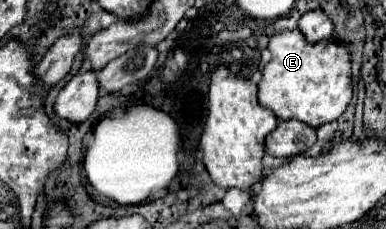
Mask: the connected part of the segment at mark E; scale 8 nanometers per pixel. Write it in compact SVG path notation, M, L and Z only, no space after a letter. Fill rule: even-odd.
M300 29L276 33L268 45L272 59L262 69L258 83L258 101L272 109L278 119L298 119L312 127L336 121L352 99L352 69L350 53L336 39L310 43Z

